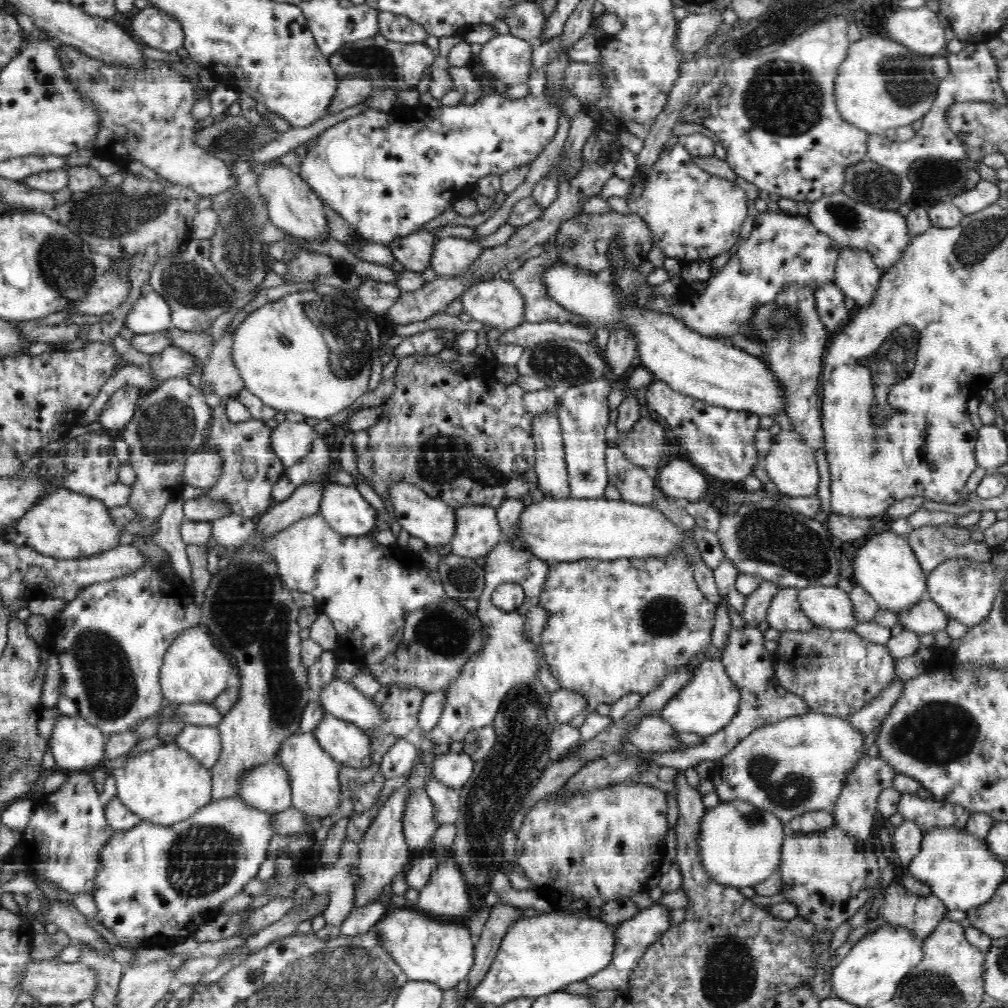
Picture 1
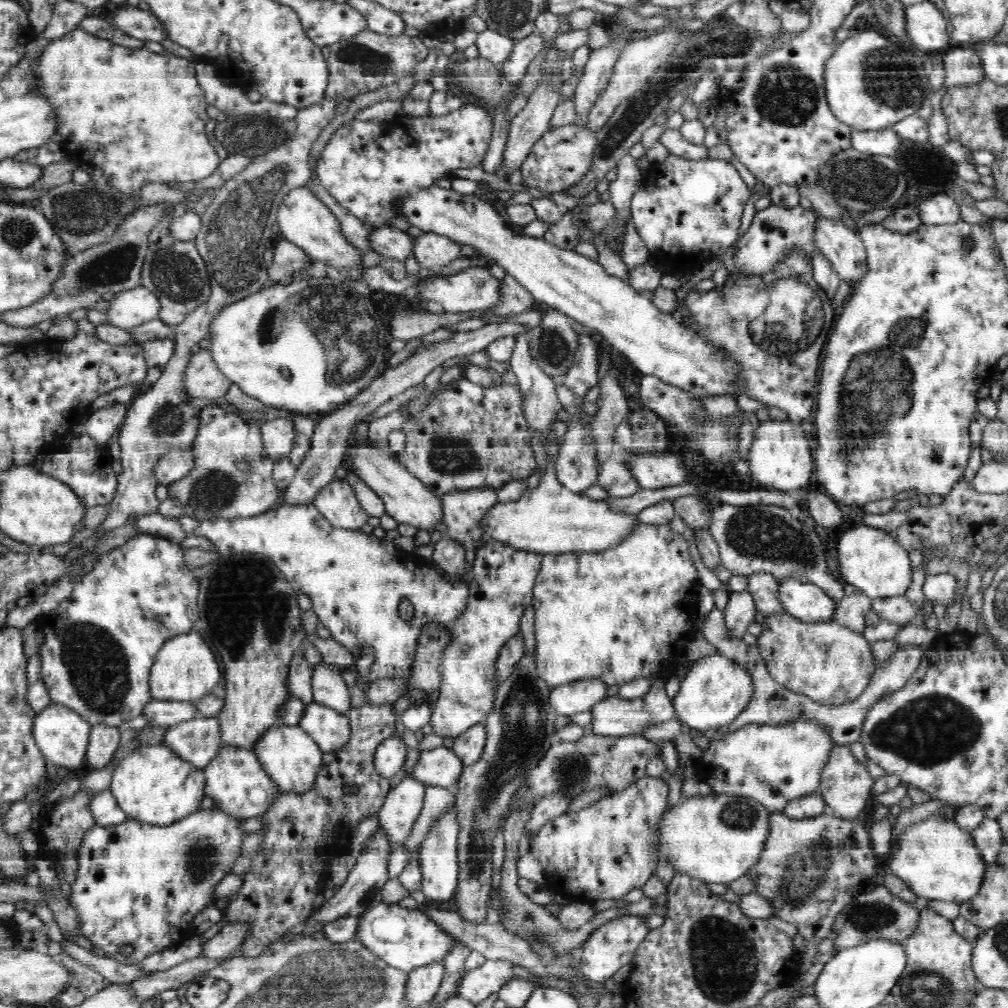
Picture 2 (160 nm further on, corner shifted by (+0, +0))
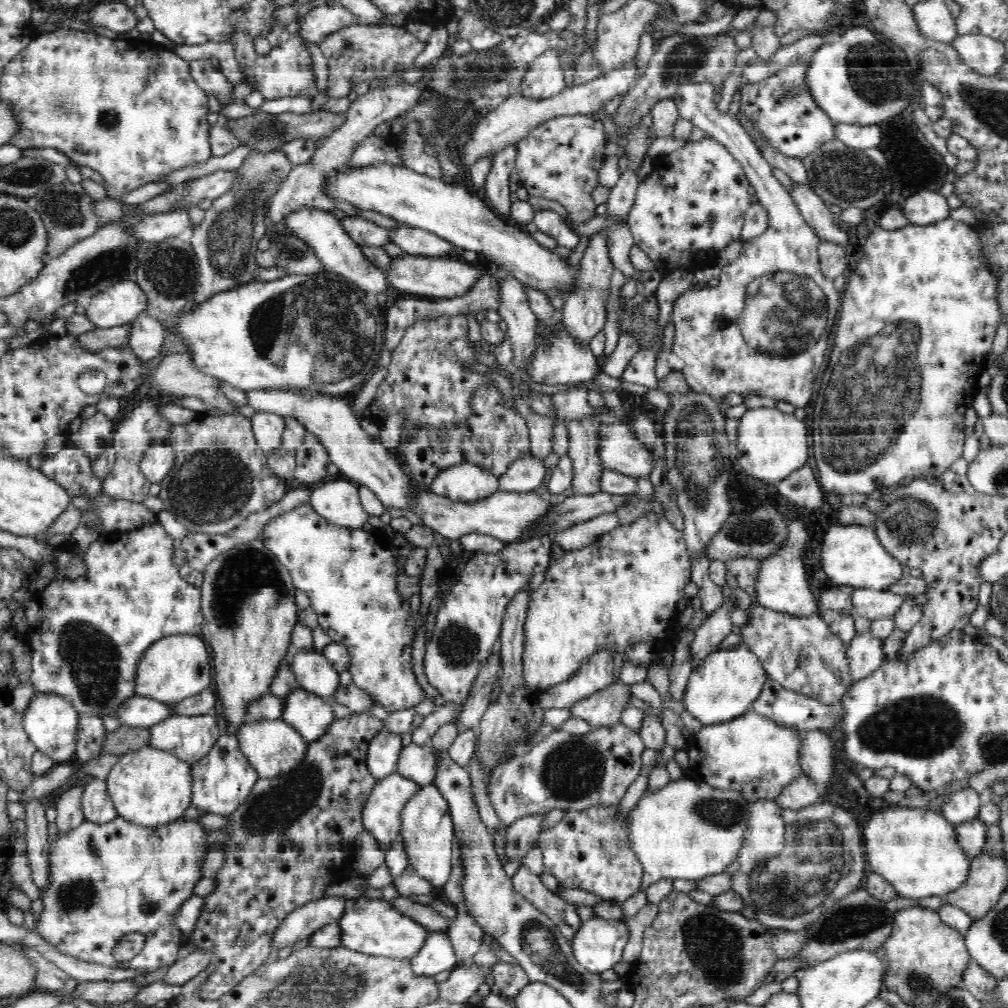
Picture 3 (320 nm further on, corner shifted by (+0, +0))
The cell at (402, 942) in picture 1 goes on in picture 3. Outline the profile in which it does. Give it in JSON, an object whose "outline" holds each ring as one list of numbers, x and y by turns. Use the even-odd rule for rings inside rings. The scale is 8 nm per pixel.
{"outline":[[364,896,353,900,337,923,342,930,341,946,367,955,386,956,386,958,392,959,412,960,413,956,425,946,431,935,425,925,420,924,413,917,406,916,388,901,369,899]]}

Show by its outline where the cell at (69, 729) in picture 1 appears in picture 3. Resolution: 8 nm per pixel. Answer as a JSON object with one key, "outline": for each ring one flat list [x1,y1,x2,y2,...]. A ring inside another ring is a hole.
{"outline":[[35,691,25,709,25,719,22,720,22,726,40,752,50,756,55,764,65,763,75,760,76,729,79,716,78,710,62,696]]}

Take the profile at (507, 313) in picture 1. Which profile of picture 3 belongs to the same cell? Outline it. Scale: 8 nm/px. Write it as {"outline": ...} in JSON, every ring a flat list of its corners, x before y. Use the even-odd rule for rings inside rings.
{"outline":[[405,253,399,258,392,258,391,263,384,270,387,273,388,284,398,290,404,290,427,300,437,298,454,298,463,295,471,286,474,286,476,278,480,276,480,270,474,266,468,266,464,260,458,262,458,257,427,258]]}

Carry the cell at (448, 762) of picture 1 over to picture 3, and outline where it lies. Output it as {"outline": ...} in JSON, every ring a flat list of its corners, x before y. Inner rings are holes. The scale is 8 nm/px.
{"outline":[[413,741,403,746,396,770,420,785,432,785,437,769,437,750,430,744,418,745]]}

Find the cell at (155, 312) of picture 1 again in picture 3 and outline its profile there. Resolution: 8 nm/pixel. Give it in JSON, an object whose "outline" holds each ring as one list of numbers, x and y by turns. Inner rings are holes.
{"outline":[[125,280,106,287,88,303,84,316,94,327,125,326,147,311,147,296,134,280]]}

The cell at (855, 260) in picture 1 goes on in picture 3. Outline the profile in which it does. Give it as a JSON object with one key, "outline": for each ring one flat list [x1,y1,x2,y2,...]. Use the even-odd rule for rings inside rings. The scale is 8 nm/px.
{"outline":[[796,181,792,183,789,192,797,204,802,218,814,231,819,242,828,242,835,246,846,248,849,243,847,226,834,223,834,217,826,203,813,191,811,187]]}

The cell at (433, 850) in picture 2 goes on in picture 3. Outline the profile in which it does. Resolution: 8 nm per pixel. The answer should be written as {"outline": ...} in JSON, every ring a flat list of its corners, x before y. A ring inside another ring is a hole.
{"outline":[[434,784,421,785,420,792,407,805,403,813,402,843,408,855,409,865,422,876,426,882,444,887,454,868,456,838,454,837,454,820,449,802,442,797]]}

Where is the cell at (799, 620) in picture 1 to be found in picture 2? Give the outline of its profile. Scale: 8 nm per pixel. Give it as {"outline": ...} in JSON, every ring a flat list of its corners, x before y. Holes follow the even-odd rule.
{"outline":[[755,572,750,574,748,577,749,585,745,591,752,595,752,599,754,599,754,605,756,605,756,609,760,618,785,612,785,610,782,609,782,605,780,605,780,599,778,599,778,579,772,575,772,573]]}

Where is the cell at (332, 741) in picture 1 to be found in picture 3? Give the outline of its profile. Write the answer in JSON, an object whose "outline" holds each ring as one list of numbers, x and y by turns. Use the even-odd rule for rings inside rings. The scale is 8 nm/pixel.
{"outline":[[298,689,283,697,281,719,293,725,306,741,318,742,336,722,332,703,314,693]]}

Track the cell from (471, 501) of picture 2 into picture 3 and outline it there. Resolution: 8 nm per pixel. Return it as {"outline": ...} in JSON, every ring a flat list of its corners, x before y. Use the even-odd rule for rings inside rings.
{"outline":[[464,464,438,475,431,490,451,502,476,503,499,490,499,478]]}

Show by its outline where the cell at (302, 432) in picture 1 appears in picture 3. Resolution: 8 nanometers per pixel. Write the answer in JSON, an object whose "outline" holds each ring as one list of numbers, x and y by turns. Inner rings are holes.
{"outline":[[257,412,251,418,253,435,265,455,280,449,285,432,284,417,273,412]]}

